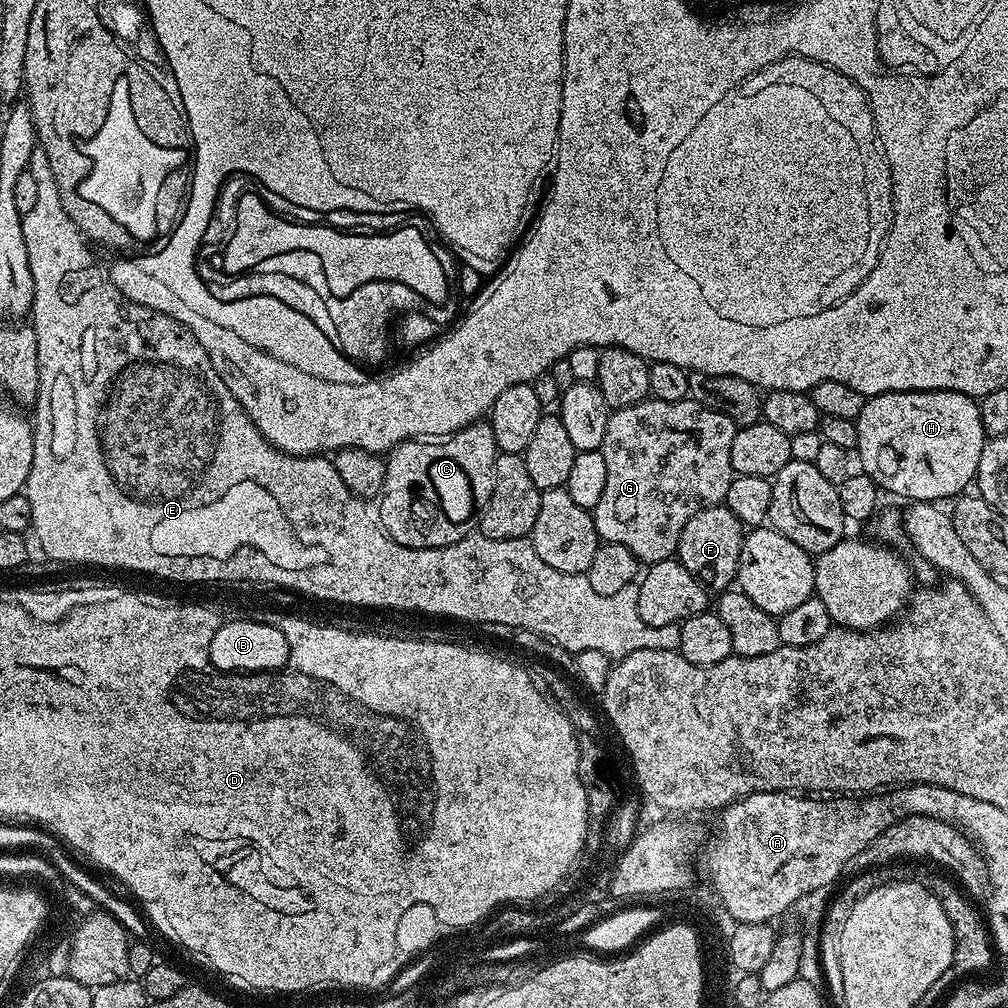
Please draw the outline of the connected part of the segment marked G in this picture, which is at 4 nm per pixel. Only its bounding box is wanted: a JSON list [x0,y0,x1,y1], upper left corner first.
[591,398,737,566]

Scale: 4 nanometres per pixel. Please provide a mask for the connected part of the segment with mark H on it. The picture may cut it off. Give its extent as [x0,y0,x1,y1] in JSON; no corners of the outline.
[854,392,986,502]

